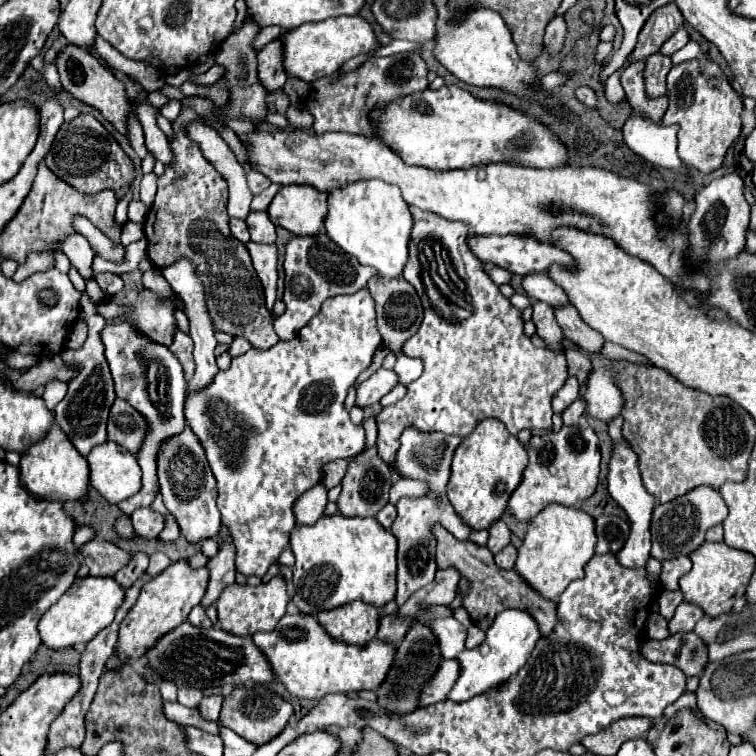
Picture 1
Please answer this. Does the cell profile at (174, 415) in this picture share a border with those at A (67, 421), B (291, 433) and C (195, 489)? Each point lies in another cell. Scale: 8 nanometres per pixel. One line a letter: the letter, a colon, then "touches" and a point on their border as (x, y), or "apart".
A: touches (107, 361)
B: touches (183, 408)
C: touches (158, 454)

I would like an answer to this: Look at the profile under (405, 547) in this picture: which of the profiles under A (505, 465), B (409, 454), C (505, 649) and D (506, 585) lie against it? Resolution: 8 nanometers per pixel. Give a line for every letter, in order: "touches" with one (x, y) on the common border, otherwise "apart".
A: touches (458, 515)
B: touches (437, 495)
C: apart
D: touches (436, 540)

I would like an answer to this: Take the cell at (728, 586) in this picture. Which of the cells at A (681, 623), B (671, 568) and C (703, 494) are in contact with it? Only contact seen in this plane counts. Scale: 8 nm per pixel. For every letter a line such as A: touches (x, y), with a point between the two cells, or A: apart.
A: touches (695, 604)
B: touches (685, 573)
C: touches (697, 547)

